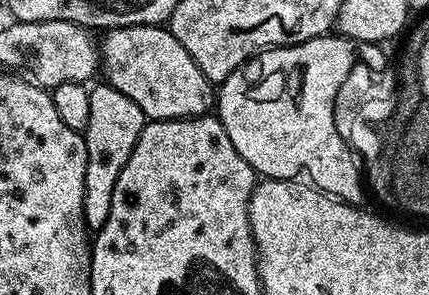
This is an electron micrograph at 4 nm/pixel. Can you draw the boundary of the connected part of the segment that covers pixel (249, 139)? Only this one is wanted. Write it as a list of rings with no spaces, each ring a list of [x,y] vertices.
[[[324,35],[310,37],[308,41],[302,41],[296,45],[280,45],[278,49],[264,49],[263,52],[250,57],[245,64],[237,66],[218,86],[217,116],[220,123],[225,127],[225,135],[229,135],[233,147],[237,147],[237,155],[241,155],[241,159],[245,159],[245,163],[249,163],[249,167],[254,169],[260,178],[273,181],[290,181],[303,175],[299,173],[307,172],[311,176],[308,177],[310,184],[314,185],[316,189],[322,189],[324,193],[329,193],[332,197],[338,197],[339,200],[346,201],[348,205],[362,206],[364,204],[365,173],[361,168],[360,158],[352,150],[344,149],[343,142],[335,136],[334,126],[331,126],[331,103],[332,97],[335,95],[337,79],[341,79],[343,73],[351,65],[351,49],[355,44],[356,42],[350,41],[348,37],[342,35]]]

